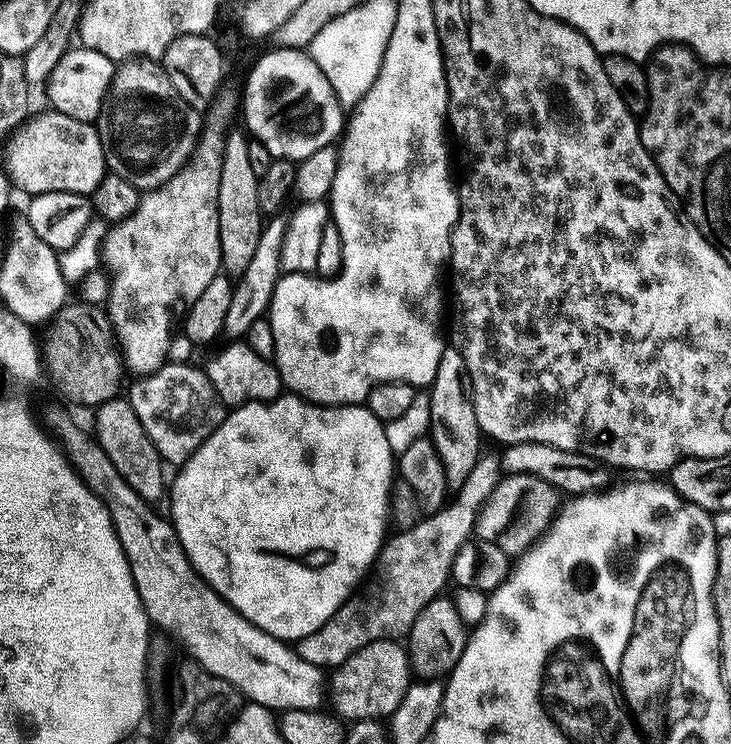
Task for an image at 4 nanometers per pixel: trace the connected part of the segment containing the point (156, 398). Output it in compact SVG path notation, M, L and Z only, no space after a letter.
M165 363L163 368L141 379L137 388L127 389L126 398L134 406L150 442L158 450L165 465L179 466L188 461L210 438L226 415L226 406L216 395L212 383L203 371L191 368L188 364Z

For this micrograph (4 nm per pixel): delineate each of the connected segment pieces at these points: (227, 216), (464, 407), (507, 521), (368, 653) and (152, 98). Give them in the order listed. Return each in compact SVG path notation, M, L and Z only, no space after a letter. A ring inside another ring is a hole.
M229 135L224 141L222 182L218 190L218 226L220 227L220 263L228 274L242 274L258 250L262 213L258 206L258 178L250 166L248 140Z
M455 346L445 347L441 354L436 378L430 385L430 395L430 418L434 422L430 428L430 439L436 445L449 489L456 490L467 480L468 471L476 465L482 433L478 418L474 416L474 406L466 395L466 362L462 362L462 354Z
M530 474L505 475L477 512L475 535L482 540L498 542L501 548L516 554L527 551L547 531L561 502L558 489L542 478Z
M379 640L362 646L362 650L346 658L346 662L331 669L326 692L330 698L332 695L332 700L336 703L335 715L345 721L379 721L391 717L392 711L408 693L409 683L410 665L405 645L394 640Z
M129 58L117 67L112 76L112 85L104 99L104 109L100 112L98 131L100 140L111 167L122 178L126 178L137 188L147 190L155 185L164 184L184 164L196 148L196 141L202 127L202 116L195 108L186 107L184 100L174 90L174 82L164 73L163 67L152 58Z

